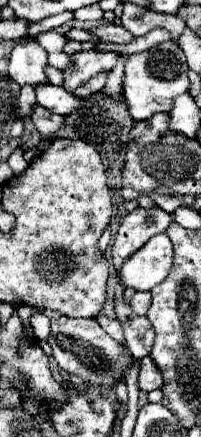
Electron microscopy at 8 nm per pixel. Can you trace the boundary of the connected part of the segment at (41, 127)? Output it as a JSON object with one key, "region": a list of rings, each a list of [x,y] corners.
{"region":[[[35,104],[33,110],[31,110],[31,120],[33,120],[35,128],[39,130],[39,134],[41,134],[43,138],[49,138],[49,134],[55,132],[55,130],[61,126],[63,116],[57,116],[57,114],[49,112],[49,110],[43,108],[41,104]]]}

